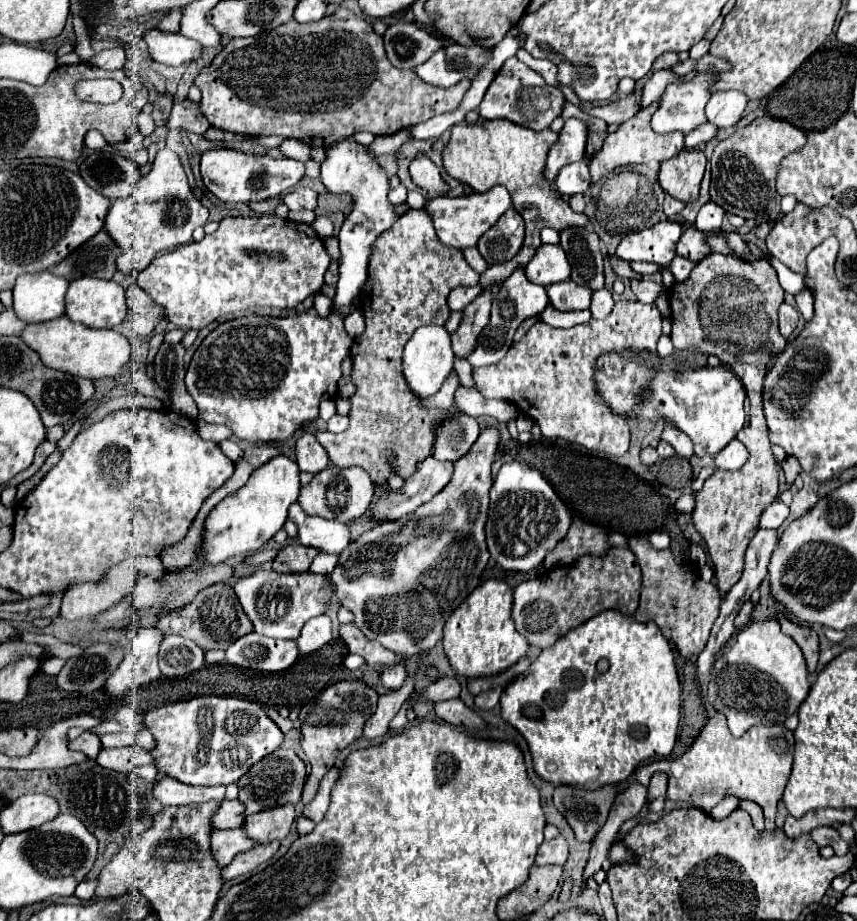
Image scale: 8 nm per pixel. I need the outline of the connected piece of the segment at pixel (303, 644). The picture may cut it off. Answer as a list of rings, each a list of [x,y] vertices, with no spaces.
[[[318,615],[310,619],[306,627],[302,627],[302,633],[296,639],[296,643],[298,643],[300,653],[308,655],[320,649],[322,645],[326,645],[330,639],[332,639],[332,621],[328,615]]]

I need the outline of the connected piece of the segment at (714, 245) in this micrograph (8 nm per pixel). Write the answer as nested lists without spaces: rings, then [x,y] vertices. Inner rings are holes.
[[[718,233],[718,235],[708,235],[708,241],[706,245],[710,247],[710,253],[722,253],[722,255],[736,255],[734,249],[728,245],[728,237],[724,233]]]

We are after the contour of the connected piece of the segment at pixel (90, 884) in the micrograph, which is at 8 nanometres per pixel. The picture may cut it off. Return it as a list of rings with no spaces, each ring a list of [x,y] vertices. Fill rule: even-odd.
[[[98,879],[88,880],[88,882],[82,881],[76,887],[74,896],[84,901],[92,899],[92,897],[95,895],[97,884],[98,884]]]

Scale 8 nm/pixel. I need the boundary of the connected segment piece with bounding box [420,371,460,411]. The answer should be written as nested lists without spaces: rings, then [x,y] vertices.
[[[452,371],[446,379],[446,383],[442,383],[440,391],[436,395],[432,395],[430,399],[420,399],[420,407],[422,409],[438,409],[438,411],[444,411],[444,409],[452,409],[452,395],[456,391],[456,387],[460,385],[460,379],[458,379],[458,373]]]

